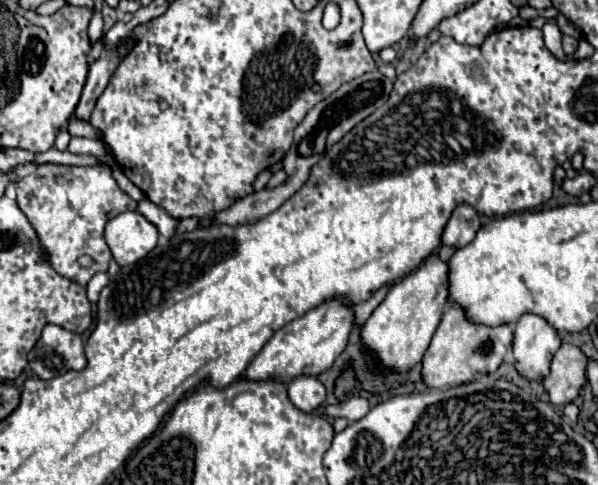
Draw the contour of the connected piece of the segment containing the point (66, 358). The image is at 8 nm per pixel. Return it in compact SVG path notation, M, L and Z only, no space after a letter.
M46 325L40 341L28 353L28 363L40 379L52 379L72 369L82 371L86 367L84 343L74 331Z

